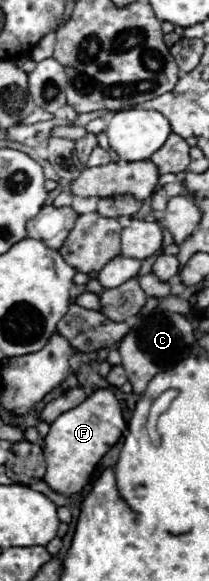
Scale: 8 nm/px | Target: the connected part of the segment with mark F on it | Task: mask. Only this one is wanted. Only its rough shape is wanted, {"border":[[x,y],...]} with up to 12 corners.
{"border":[[95,390],[51,424],[43,480],[81,492],[127,426],[117,396]]}

